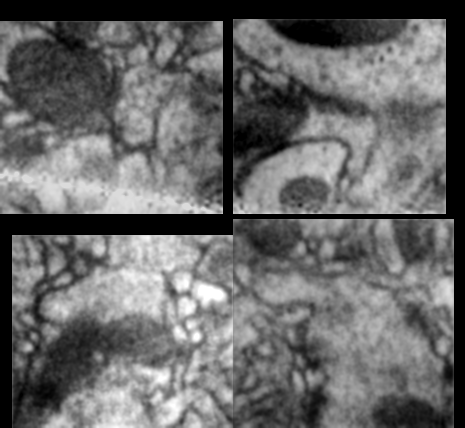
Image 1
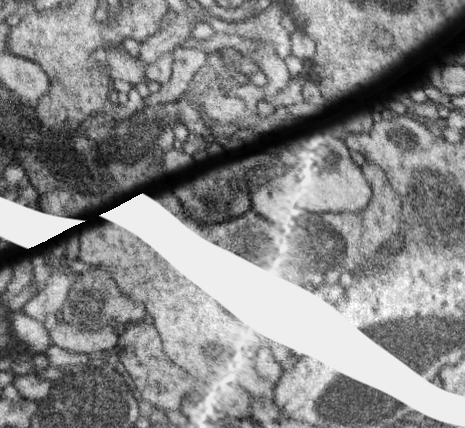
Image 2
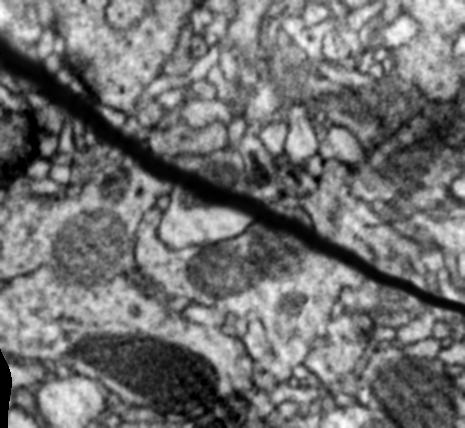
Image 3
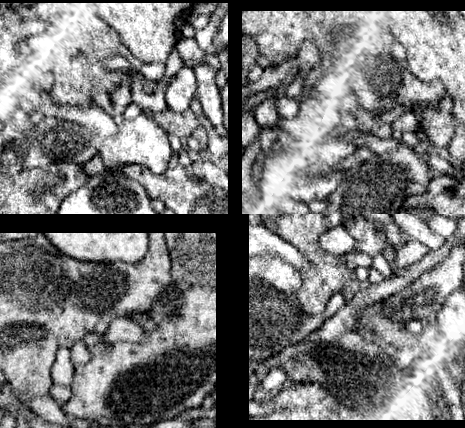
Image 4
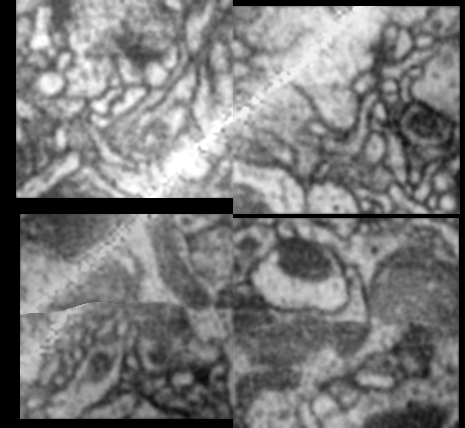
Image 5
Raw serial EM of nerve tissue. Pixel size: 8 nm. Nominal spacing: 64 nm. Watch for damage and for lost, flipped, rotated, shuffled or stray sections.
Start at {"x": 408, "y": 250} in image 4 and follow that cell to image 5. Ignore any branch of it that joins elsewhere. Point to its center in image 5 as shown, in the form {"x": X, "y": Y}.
{"x": 127, "y": 102}

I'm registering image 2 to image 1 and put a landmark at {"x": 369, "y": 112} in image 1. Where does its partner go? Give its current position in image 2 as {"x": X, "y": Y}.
{"x": 404, "y": 234}

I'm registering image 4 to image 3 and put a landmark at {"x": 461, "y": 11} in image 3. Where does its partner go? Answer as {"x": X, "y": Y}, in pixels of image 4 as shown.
{"x": 285, "y": 234}

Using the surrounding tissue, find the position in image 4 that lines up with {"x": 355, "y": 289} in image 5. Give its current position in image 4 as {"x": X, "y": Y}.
{"x": 155, "y": 240}

